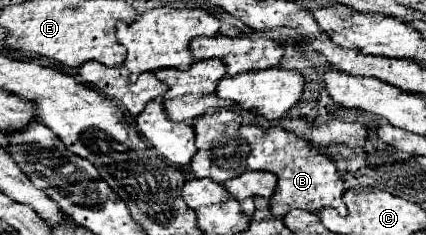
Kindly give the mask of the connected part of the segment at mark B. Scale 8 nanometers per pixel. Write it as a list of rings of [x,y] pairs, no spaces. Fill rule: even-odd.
[[[242,125],[240,133],[250,143],[250,155],[246,159],[248,169],[270,171],[278,177],[276,189],[270,197],[270,211],[274,217],[284,217],[292,209],[318,211],[322,207],[334,207],[340,215],[346,213],[346,207],[342,203],[344,183],[334,163],[310,141],[300,139],[298,135],[280,127],[270,127],[264,131],[260,125]]]

